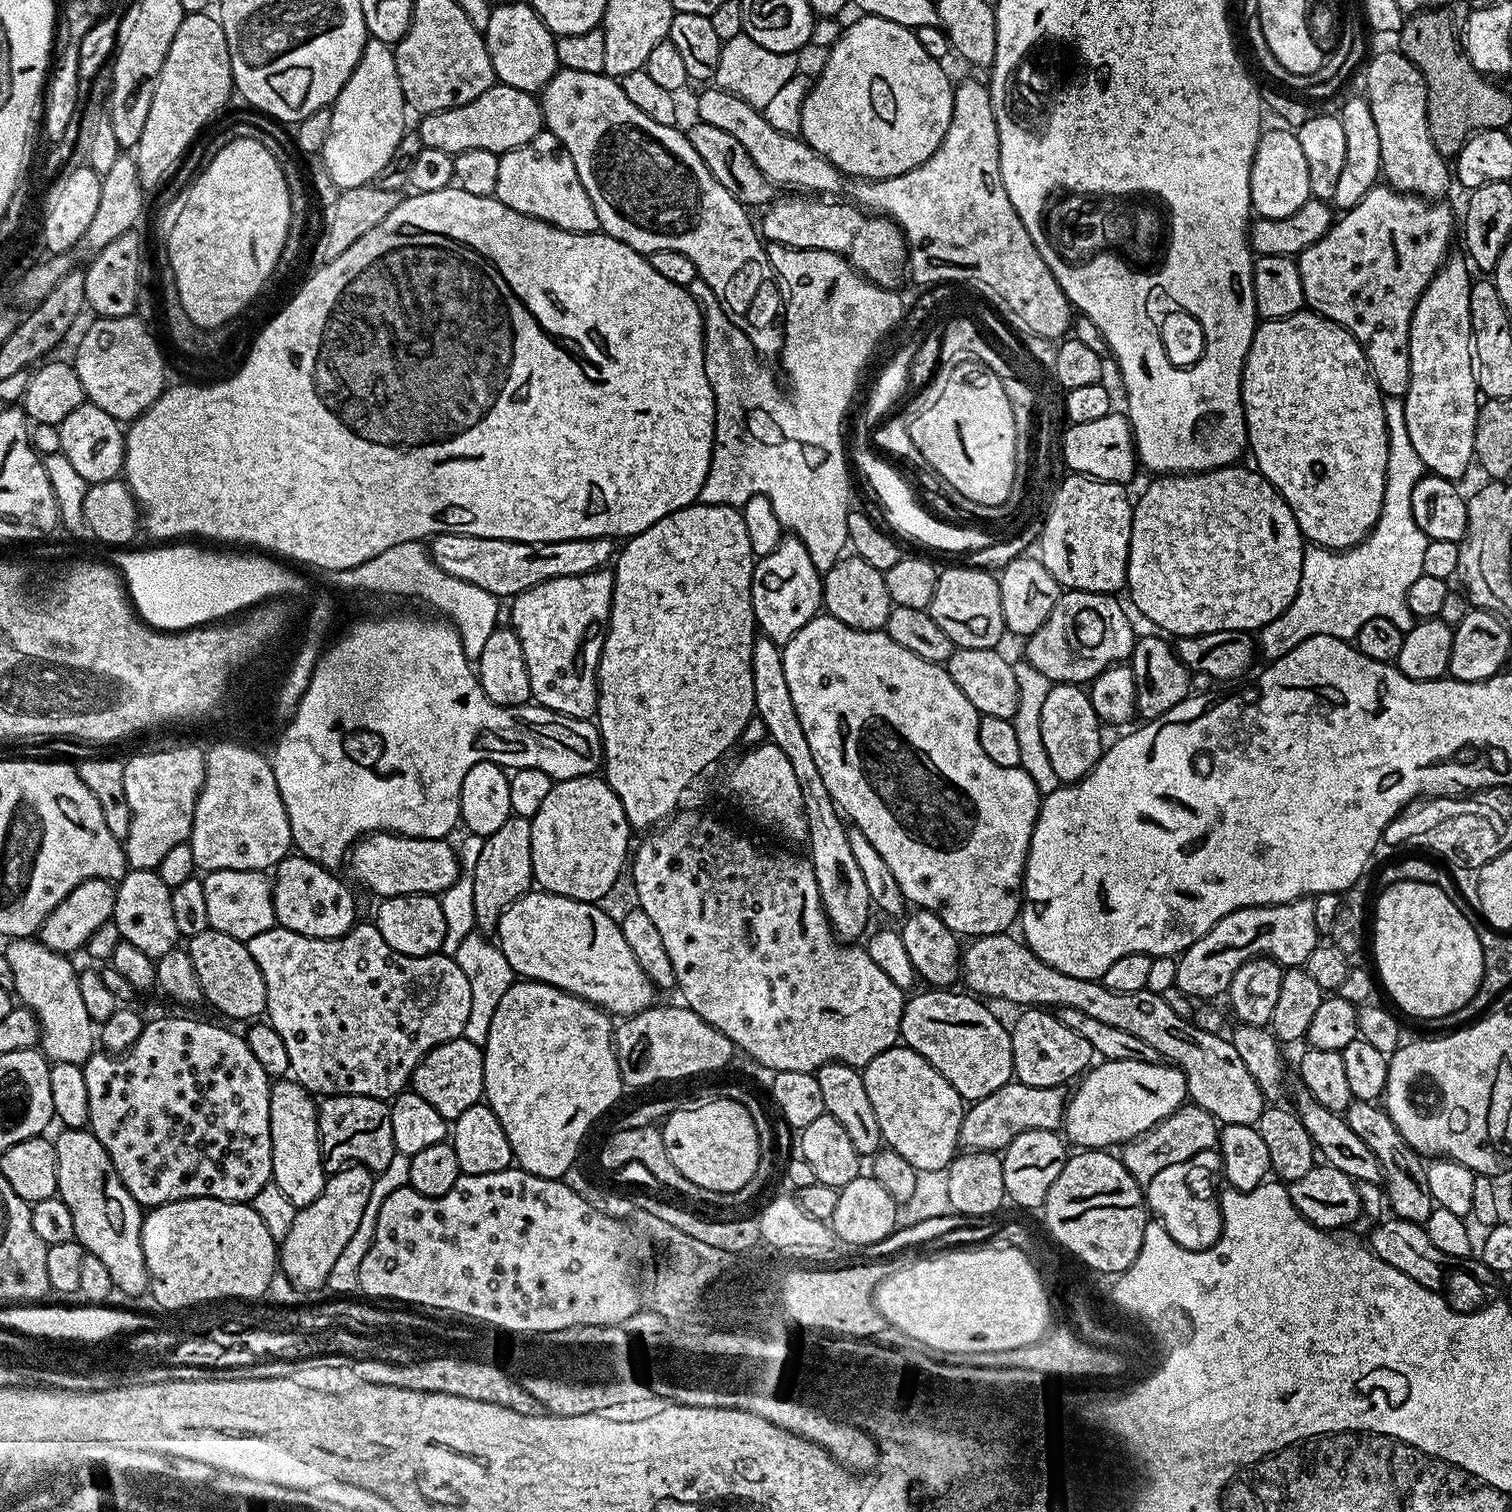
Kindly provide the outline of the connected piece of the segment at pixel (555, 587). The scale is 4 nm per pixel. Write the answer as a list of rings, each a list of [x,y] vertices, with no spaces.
[[[608,570],[556,578],[527,588],[511,601],[510,627],[522,646],[530,674],[532,700],[563,716],[586,720],[596,715],[596,671],[612,609],[612,578]]]

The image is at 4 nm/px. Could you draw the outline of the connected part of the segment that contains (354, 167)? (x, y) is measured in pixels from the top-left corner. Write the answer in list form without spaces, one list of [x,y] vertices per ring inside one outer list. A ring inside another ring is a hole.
[[[368,39],[346,86],[331,105],[330,134],[322,153],[330,178],[343,190],[371,184],[388,162],[404,136],[406,105],[398,82],[398,66],[393,45]]]

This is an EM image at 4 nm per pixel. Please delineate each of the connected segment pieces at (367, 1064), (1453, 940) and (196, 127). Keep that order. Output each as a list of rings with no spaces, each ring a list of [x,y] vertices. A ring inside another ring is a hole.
[[[357,923],[344,936],[329,940],[294,934],[294,930],[277,926],[262,934],[254,934],[254,938],[250,938],[246,943],[250,950],[250,958],[258,962],[258,970],[262,970],[262,978],[266,982],[266,1020],[286,1046],[286,1054],[290,1058],[291,1079],[298,1081],[307,1092],[317,1097],[369,1096],[375,1100],[391,1101],[409,1087],[412,1071],[420,1065],[427,1052],[434,1050],[440,1044],[459,1040],[464,1035],[466,1018],[470,1018],[470,982],[466,982],[466,974],[462,974],[462,966],[458,966],[455,958],[443,954],[431,956],[402,954],[391,948],[386,938],[382,938],[375,923]]]
[[[1402,880],[1387,885],[1383,891],[1376,900],[1376,913],[1370,916],[1370,956],[1376,959],[1379,983],[1383,991],[1384,988],[1388,991],[1389,998],[1393,1000],[1391,1003],[1401,1013],[1404,1011],[1406,1015],[1417,1016],[1420,1020],[1440,1020],[1443,1016],[1452,1016],[1463,1008],[1467,1009],[1482,982],[1484,963],[1482,942],[1478,942],[1478,934],[1466,914],[1462,914],[1459,903],[1454,896],[1452,901],[1444,886],[1430,882]]]
[[[207,11],[185,15],[178,34],[174,34],[174,42],[170,42],[166,62],[162,62],[150,114],[146,114],[146,127],[134,149],[140,185],[146,190],[155,190],[172,173],[188,147],[234,96],[226,34],[219,19],[208,15]]]

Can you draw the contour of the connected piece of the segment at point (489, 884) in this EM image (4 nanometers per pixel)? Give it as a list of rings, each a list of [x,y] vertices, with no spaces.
[[[513,814],[502,827],[494,830],[494,834],[484,837],[482,854],[474,867],[474,918],[476,928],[484,934],[495,933],[500,915],[518,898],[533,891],[532,863],[530,862],[530,826],[531,819],[527,815]]]

